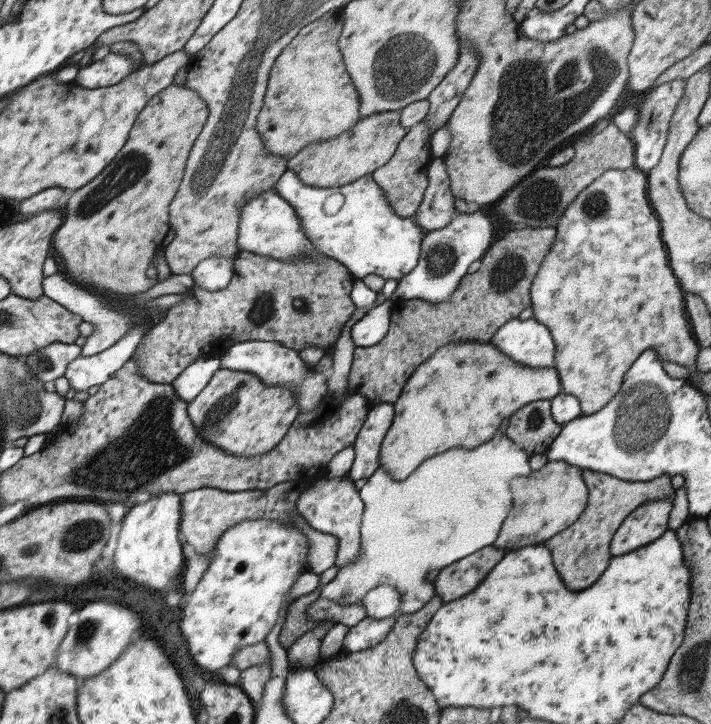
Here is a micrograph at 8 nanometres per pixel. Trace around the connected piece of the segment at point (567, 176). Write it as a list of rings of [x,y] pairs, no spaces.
[[[608,124],[601,132],[592,136],[581,137],[580,140],[574,143],[575,155],[571,162],[559,168],[551,168],[542,166],[534,170],[529,176],[526,176],[522,181],[518,182],[506,196],[502,197],[491,206],[485,207],[491,215],[495,215],[496,219],[502,217],[512,224],[526,224],[530,228],[548,228],[552,224],[556,224],[562,216],[566,207],[585,190],[598,176],[608,170],[625,170],[635,167],[635,148],[631,138],[622,134],[615,124]]]

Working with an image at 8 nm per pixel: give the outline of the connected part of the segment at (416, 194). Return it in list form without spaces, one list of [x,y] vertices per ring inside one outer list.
[[[424,120],[408,128],[408,132],[400,141],[393,158],[385,166],[372,173],[372,179],[386,196],[386,200],[390,202],[391,210],[395,216],[412,217],[422,203],[422,197],[428,187],[427,171],[434,159],[429,150],[432,134]]]

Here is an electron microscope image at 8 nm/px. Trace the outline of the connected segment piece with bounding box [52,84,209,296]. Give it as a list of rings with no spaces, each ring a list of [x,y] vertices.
[[[172,84],[152,97],[140,111],[117,158],[94,181],[77,189],[62,206],[64,221],[52,236],[66,275],[85,288],[108,290],[125,296],[147,292],[156,283],[148,277],[148,263],[170,230],[169,206],[178,193],[192,146],[209,112],[206,102],[186,86]]]

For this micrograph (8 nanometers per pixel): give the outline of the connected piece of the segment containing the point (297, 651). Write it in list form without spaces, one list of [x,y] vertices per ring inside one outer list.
[[[324,620],[314,631],[302,634],[287,651],[287,660],[293,668],[315,667],[321,661],[320,645],[326,633],[334,626],[333,620]]]

